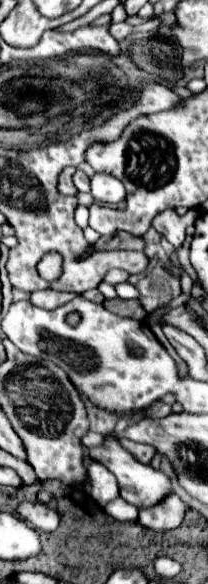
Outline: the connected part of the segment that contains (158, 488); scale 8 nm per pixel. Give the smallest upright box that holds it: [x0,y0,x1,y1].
[89,438,171,508]

